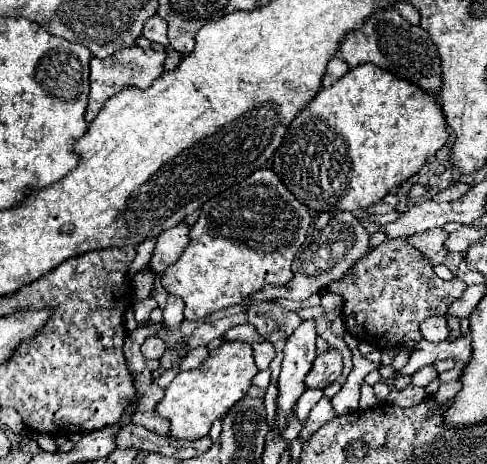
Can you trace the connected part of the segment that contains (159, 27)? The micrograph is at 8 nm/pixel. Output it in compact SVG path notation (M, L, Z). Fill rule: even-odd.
M154 15L146 21L142 35L152 41L152 43L162 43L168 45L168 37L166 37L166 21L160 15Z

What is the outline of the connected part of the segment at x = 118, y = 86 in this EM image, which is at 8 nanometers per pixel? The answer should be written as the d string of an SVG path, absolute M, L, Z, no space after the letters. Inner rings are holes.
M130 47L116 51L112 57L98 59L92 57L90 61L90 95L88 95L88 107L86 107L86 123L92 123L98 111L104 107L104 103L116 95L118 91L126 87L136 87L136 89L146 89L152 85L154 79L158 79L164 71L164 61L168 53L166 51L154 51L154 49L140 49L140 47Z

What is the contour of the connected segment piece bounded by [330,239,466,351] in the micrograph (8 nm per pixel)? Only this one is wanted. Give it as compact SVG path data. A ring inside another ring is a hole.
M396 239L396 241L384 241L380 243L370 255L366 255L362 261L356 263L356 275L352 279L340 279L330 285L332 293L340 293L344 297L344 323L346 331L354 335L358 341L368 341L376 349L390 349L390 347L402 347L406 341L422 341L420 335L420 323L426 317L432 315L444 315L448 305L456 301L464 293L466 285L460 279L444 281L436 277L432 271L430 261L414 247L408 245L406 239Z

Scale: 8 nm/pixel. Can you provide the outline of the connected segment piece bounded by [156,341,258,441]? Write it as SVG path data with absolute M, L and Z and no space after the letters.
M242 341L222 343L218 349L210 351L208 359L198 369L180 371L156 407L158 415L170 419L170 437L194 441L208 435L212 423L224 417L228 409L248 393L256 373L258 367L254 363L252 345Z

